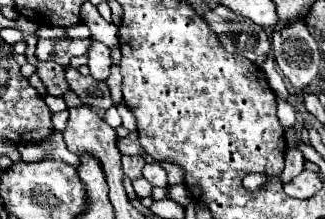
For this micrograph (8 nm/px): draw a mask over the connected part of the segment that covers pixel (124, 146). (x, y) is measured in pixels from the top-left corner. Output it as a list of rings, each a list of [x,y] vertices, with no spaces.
[[[129,133],[127,137],[117,137],[117,147],[121,149],[123,155],[139,155],[143,153],[143,147],[137,141],[137,133]]]

